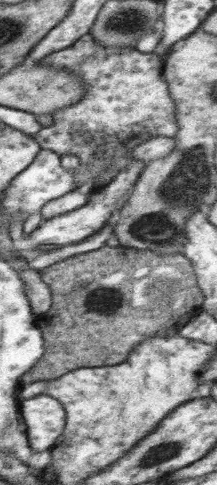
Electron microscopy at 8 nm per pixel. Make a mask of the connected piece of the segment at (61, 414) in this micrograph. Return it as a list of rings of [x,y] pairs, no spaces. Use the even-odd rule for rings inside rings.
[[[42,394],[22,402],[20,411],[32,450],[52,450],[66,429],[67,412],[64,404],[52,396]]]

